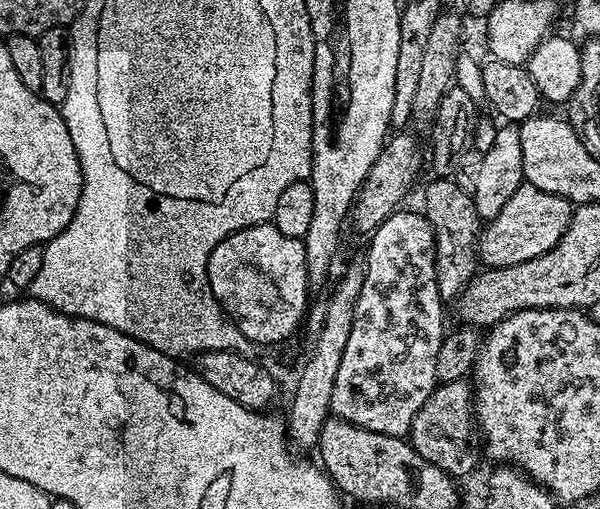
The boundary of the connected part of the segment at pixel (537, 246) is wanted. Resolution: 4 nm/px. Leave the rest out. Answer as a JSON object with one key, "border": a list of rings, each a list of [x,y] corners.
{"border":[[[522,184],[515,196],[507,200],[503,212],[488,219],[487,225],[482,229],[477,244],[480,261],[489,268],[510,266],[523,264],[523,260],[535,260],[551,252],[551,248],[559,244],[563,232],[567,232],[567,224],[573,212],[574,207],[563,196],[555,196],[551,192],[543,192],[534,186]]]}

